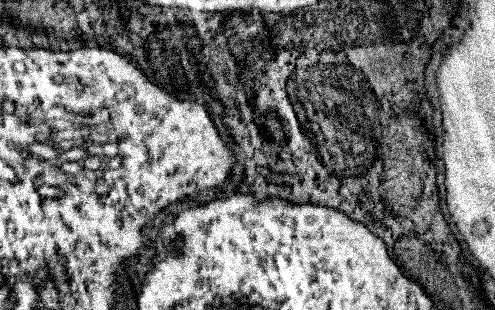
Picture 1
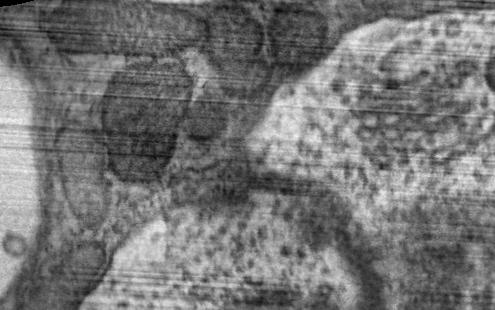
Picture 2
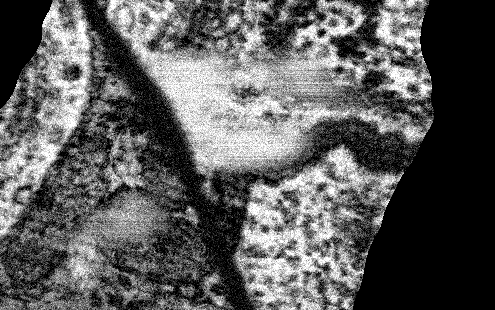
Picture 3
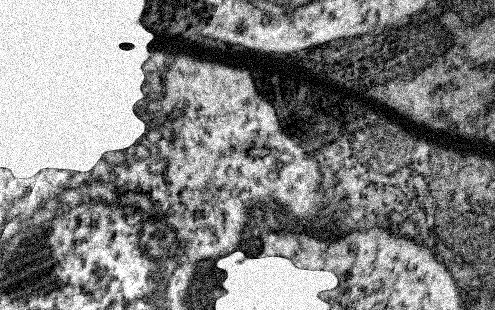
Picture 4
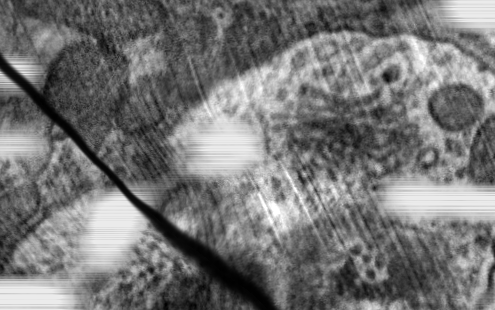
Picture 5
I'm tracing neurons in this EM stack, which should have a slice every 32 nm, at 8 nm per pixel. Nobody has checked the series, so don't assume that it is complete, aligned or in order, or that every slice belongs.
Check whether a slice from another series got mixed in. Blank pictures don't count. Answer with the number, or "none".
none

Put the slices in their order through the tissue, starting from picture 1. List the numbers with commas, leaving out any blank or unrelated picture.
1, 2, 5, 3, 4

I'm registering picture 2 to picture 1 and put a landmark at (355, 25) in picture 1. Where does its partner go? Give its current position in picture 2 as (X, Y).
(114, 28)

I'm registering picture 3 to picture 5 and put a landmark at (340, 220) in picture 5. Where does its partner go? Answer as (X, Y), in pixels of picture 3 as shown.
(287, 38)

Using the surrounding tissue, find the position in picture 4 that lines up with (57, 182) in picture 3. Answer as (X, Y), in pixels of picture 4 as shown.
(346, 49)

